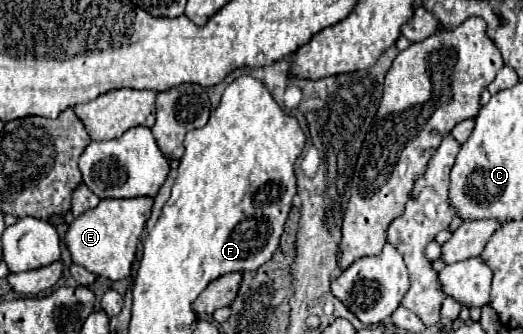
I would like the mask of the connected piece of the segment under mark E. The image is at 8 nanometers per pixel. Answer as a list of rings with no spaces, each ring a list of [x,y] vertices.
[[[130,198],[130,200],[100,200],[100,204],[80,218],[76,218],[66,232],[66,246],[72,252],[72,260],[86,270],[108,278],[124,280],[130,276],[130,268],[136,260],[140,234],[150,218],[154,198]]]

